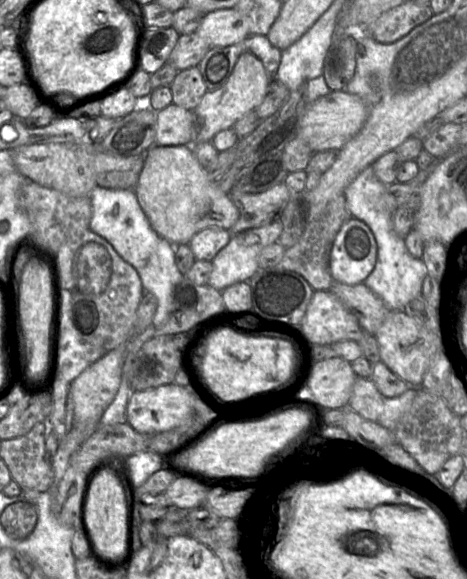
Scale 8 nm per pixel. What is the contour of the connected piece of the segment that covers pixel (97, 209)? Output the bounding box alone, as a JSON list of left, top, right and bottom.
[89,186,184,328]

